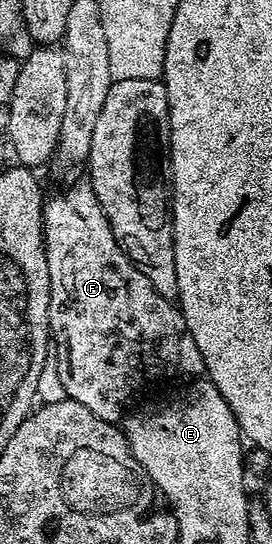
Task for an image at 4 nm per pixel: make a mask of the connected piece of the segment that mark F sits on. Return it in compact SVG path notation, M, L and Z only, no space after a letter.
M88 182L74 184L56 193L51 200L49 197L42 210L42 223L50 283L50 339L56 346L60 383L69 399L80 402L80 406L92 410L96 418L104 418L104 422L112 424L127 415L130 399L141 388L157 380L189 381L205 373L204 358L200 358L196 338L192 338L192 330L188 330L181 307L156 294L156 286L152 286L126 257L126 251L116 242L108 218Z

